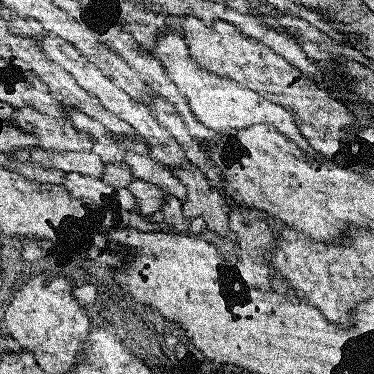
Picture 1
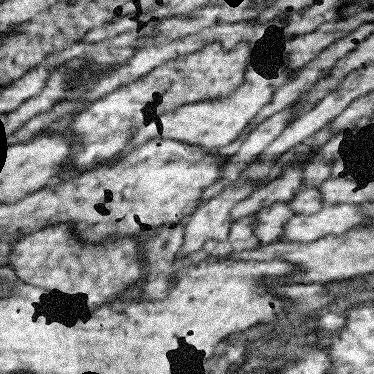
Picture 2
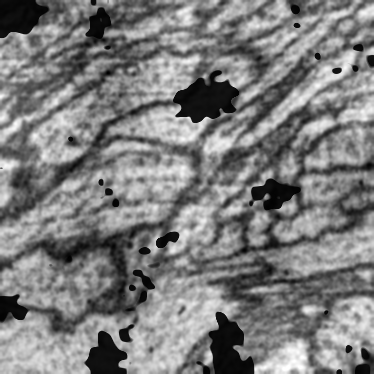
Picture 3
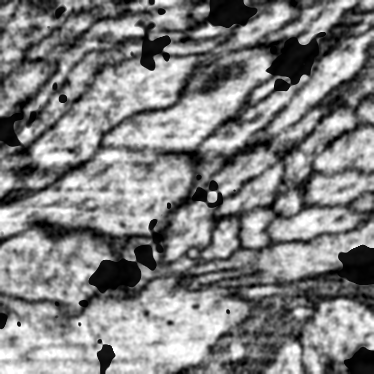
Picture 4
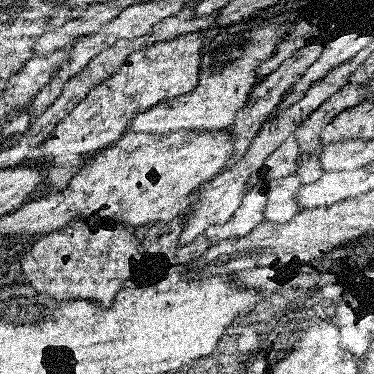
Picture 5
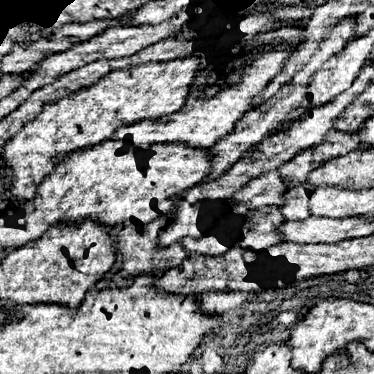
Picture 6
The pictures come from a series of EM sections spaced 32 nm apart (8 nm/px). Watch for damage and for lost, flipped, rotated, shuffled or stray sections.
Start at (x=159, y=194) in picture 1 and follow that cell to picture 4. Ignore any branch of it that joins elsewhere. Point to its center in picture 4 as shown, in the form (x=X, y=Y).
(x=253, y=225)

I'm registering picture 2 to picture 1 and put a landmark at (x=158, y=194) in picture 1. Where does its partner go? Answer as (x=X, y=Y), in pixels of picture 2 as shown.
(x=255, y=220)

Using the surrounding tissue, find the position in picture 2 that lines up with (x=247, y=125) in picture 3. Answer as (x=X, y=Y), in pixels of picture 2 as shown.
(x=286, y=124)

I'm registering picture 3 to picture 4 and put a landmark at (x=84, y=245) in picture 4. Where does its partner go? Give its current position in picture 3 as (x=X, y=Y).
(x=91, y=252)

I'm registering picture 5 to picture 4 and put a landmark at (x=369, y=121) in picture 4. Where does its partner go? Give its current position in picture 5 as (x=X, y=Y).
(x=369, y=99)

